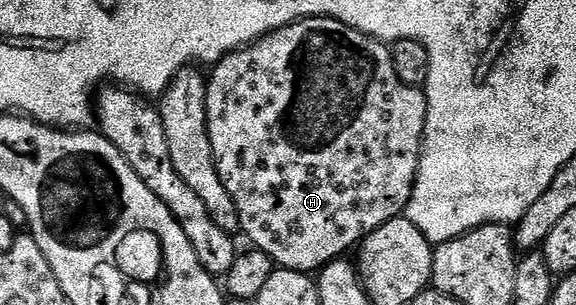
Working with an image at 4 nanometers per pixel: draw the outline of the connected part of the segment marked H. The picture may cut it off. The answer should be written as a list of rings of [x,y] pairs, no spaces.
[[[308,16],[306,20],[296,20],[274,32],[267,33],[255,43],[239,48],[230,56],[224,56],[218,64],[212,65],[207,83],[207,122],[211,150],[219,178],[235,202],[239,214],[241,232],[250,240],[256,251],[267,254],[278,269],[286,268],[292,272],[316,273],[346,255],[348,248],[356,249],[365,237],[379,226],[398,219],[413,197],[413,187],[417,181],[417,171],[421,161],[421,144],[425,141],[425,123],[430,109],[424,91],[407,86],[395,74],[395,62],[388,43],[376,40],[338,20],[322,16]]]

